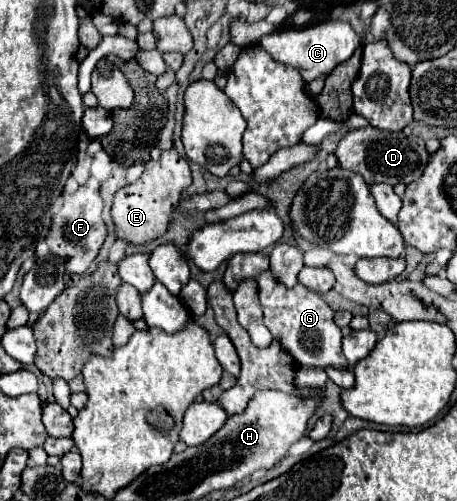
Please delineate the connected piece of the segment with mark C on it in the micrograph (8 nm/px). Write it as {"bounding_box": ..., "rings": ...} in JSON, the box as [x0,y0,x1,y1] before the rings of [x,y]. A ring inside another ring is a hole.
{"bounding_box":[259,20,359,83],"rings":[[[328,20],[312,26],[290,28],[287,31],[275,31],[275,33],[263,35],[259,45],[277,63],[283,63],[283,65],[299,71],[303,81],[309,83],[319,75],[329,75],[339,63],[347,61],[359,45],[359,35],[355,35],[351,25],[345,21]]]}

